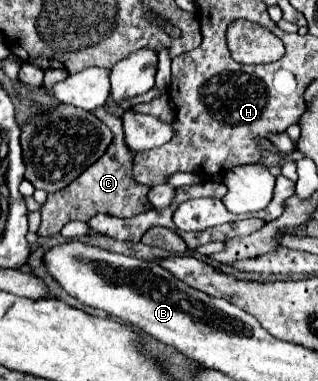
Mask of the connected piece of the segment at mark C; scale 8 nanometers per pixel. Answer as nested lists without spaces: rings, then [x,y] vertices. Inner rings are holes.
[[[99,106],[95,110],[95,116],[99,116],[111,128],[111,132],[115,134],[113,144],[109,146],[107,154],[103,154],[79,178],[75,178],[67,188],[63,188],[63,192],[55,192],[55,194],[47,196],[47,202],[41,206],[43,222],[41,222],[41,228],[39,228],[39,236],[55,236],[55,234],[61,232],[61,228],[67,222],[71,222],[71,220],[89,222],[89,218],[99,214],[99,212],[119,216],[119,218],[131,218],[131,216],[141,214],[141,212],[151,208],[151,204],[147,200],[149,188],[145,184],[139,184],[139,182],[133,180],[131,166],[133,166],[133,156],[135,154],[125,144],[121,118],[111,114],[107,110],[107,106]]]

